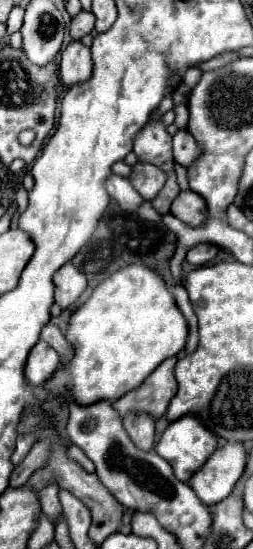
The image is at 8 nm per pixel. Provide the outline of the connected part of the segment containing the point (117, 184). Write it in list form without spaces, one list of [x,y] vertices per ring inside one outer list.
[[[110,174],[108,176],[108,182],[106,182],[106,192],[126,212],[134,212],[142,204],[142,196],[132,188],[132,184],[130,184],[128,178]]]

